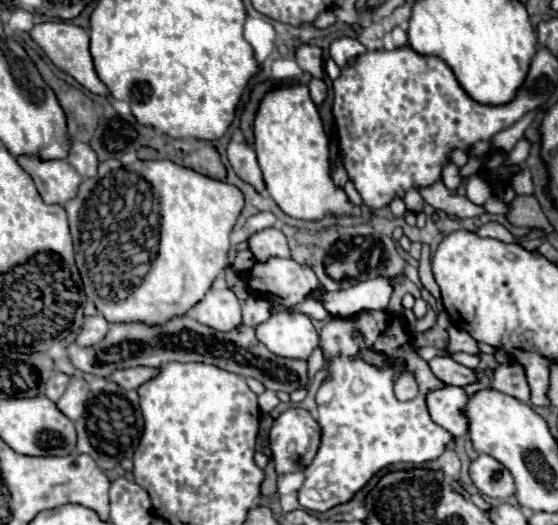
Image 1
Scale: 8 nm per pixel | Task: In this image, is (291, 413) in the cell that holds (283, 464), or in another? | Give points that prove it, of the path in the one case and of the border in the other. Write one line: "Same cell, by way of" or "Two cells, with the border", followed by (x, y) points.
Same cell, by way of (280, 461)

